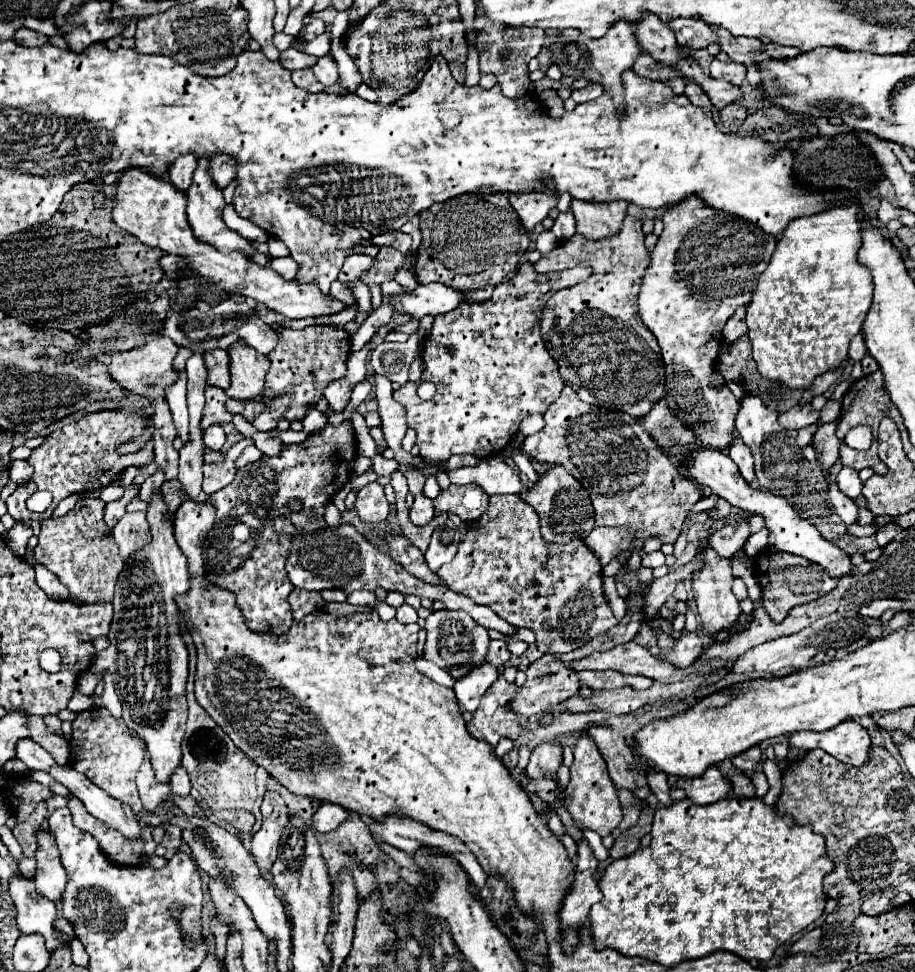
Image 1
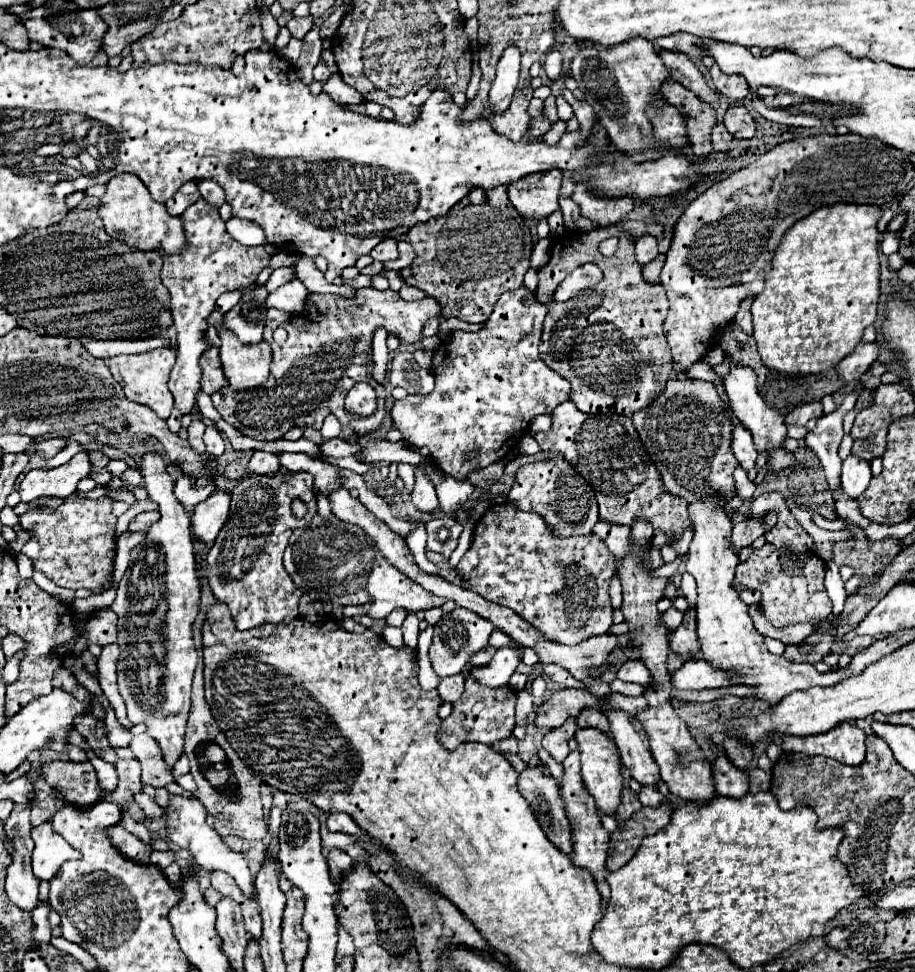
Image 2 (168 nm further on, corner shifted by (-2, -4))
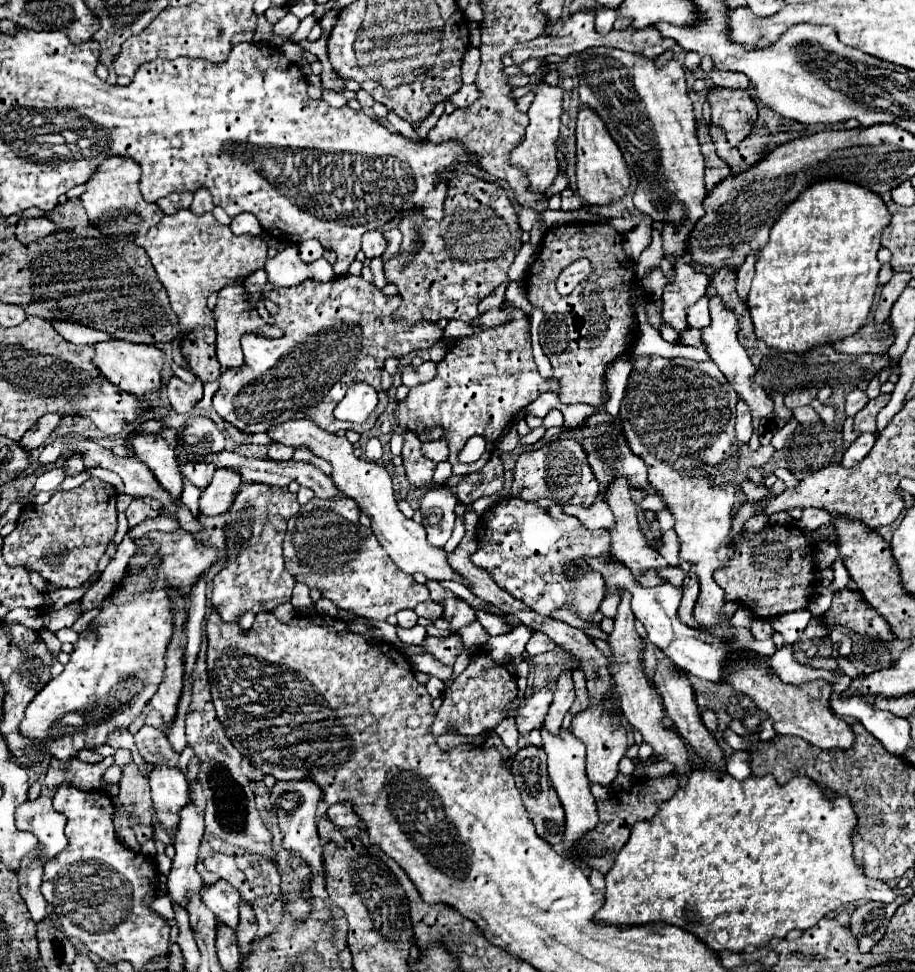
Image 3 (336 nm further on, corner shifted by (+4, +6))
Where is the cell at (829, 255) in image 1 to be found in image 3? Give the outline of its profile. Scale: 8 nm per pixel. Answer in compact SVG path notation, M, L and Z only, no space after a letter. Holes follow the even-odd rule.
M825 181L825 185L813 185L809 193L801 193L801 197L779 217L777 225L773 225L769 243L759 253L755 265L747 303L755 325L755 337L765 341L771 349L807 353L813 347L831 345L857 333L867 321L877 291L877 273L881 269L877 251L885 225L889 225L889 211L883 199L877 193L867 193L867 189L861 189L859 185Z

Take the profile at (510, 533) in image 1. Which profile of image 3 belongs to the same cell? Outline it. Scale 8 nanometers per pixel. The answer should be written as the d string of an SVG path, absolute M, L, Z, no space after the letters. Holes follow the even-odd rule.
M505 497L479 517L477 551L471 561L485 569L501 589L539 615L567 609L577 619L591 619L599 611L607 587L603 575L593 571L585 557L609 555L611 535L607 529L587 529L577 517L563 513L553 499L527 503L517 497Z

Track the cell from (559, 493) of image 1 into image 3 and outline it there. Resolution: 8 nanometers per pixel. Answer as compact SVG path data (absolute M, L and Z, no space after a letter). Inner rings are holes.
M559 437L541 449L525 451L519 455L517 465L513 469L511 495L525 501L539 501L543 497L551 497L561 505L573 503L573 505L589 507L595 503L599 495L599 485L593 473L589 471L581 443L573 437Z

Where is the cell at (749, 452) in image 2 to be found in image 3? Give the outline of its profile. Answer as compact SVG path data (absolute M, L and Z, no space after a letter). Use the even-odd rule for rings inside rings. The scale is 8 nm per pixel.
M743 401L737 403L737 421L735 421L735 433L739 443L747 443L751 439L753 427L751 427L751 413Z

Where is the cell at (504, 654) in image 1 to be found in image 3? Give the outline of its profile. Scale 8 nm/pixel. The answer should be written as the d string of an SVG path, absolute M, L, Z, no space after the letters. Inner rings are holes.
M455 633L447 637L425 637L423 645L425 645L425 651L437 657L443 665L453 665L455 657L465 651L463 639Z

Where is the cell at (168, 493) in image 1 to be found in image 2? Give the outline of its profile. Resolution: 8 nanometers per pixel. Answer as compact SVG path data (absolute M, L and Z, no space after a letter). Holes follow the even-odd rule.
M181 475L175 483L175 495L185 507L195 507L197 503L205 501L215 491L215 485L209 477L189 477Z

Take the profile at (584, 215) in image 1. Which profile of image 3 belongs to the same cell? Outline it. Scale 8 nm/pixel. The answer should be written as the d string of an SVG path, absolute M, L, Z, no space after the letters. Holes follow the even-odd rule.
M589 107L579 109L577 117L577 195L589 205L613 205L629 191L629 171L617 143L605 129L605 123Z

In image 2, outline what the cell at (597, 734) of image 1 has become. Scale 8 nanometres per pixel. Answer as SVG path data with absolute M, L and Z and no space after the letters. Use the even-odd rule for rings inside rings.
M591 707L583 709L583 711L577 715L575 721L577 721L579 727L595 727L595 729L605 731L607 735L611 733L611 731L609 731L609 721L607 721L607 717L605 717L601 711L597 711L597 709L591 709Z

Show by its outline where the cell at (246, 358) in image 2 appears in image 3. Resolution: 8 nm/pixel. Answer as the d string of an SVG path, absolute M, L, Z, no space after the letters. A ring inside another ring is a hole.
M235 281L233 285L225 285L225 289L219 291L219 301L213 309L215 319L215 331L217 331L217 361L223 369L239 369L245 363L243 351L241 351L241 337L247 333L257 333L265 337L281 337L281 331L277 327L267 325L255 309L249 309L245 301L245 289L241 287L241 281Z

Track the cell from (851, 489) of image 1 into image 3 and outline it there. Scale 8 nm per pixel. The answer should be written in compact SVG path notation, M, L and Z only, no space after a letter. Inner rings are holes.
M865 433L865 435L859 435L843 453L843 459L841 459L841 465L845 469L851 469L851 467L857 467L865 457L867 453L871 451L871 447L875 445L875 433Z

